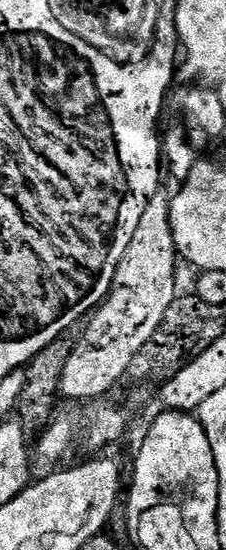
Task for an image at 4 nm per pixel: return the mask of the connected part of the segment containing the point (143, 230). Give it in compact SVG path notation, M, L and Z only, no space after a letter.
M159 191L147 207L143 207L139 227L135 227L135 235L131 235L131 243L127 243L127 251L123 251L123 259L119 259L113 286L89 317L87 331L79 339L75 351L71 351L67 367L63 367L62 398L89 403L104 398L101 397L104 393L126 380L131 359L143 351L163 323L167 307L179 296L177 261L179 254L171 231L171 197L168 192Z

